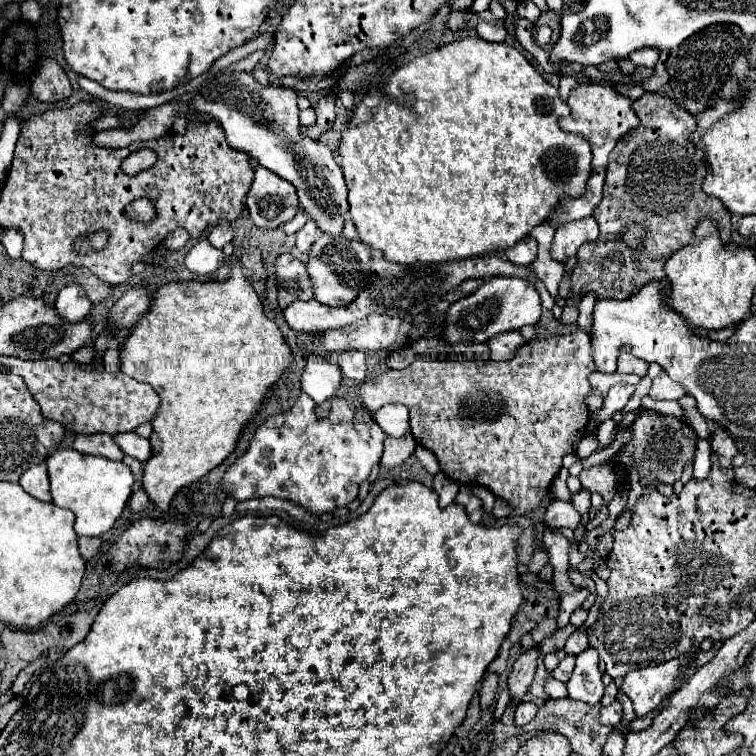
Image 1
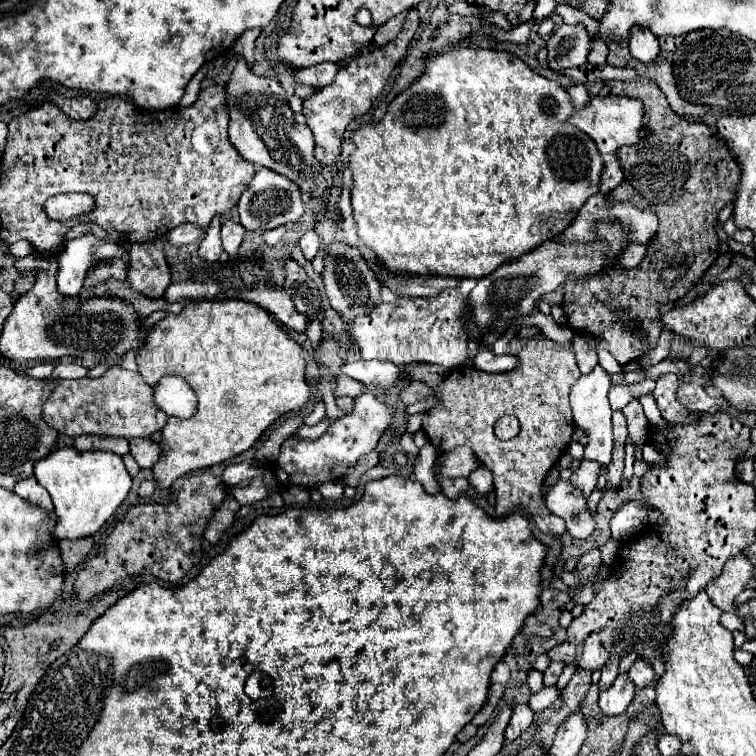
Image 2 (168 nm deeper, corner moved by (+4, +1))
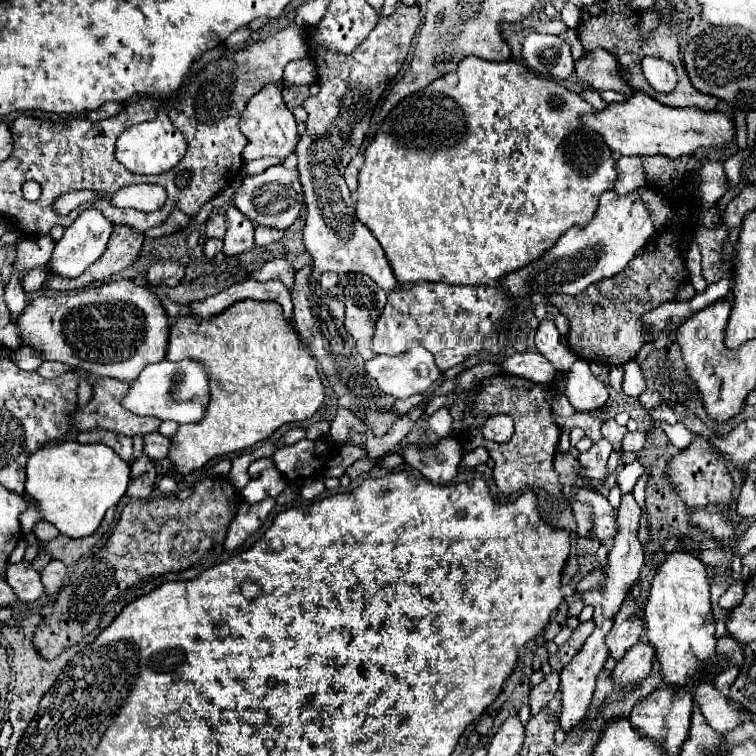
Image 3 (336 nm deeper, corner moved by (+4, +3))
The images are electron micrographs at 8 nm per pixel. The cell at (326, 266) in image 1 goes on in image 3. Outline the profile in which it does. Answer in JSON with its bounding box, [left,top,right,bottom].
[336,273,386,359]

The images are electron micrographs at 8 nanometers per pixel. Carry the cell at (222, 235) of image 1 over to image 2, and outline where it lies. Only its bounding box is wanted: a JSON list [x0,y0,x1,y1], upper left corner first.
[222,219,246,255]

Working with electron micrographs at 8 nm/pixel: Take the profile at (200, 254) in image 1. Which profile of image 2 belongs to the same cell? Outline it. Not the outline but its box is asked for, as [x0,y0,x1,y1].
[198,217,222,261]

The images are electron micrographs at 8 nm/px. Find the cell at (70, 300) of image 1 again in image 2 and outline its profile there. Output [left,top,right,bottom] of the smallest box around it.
[58,233,129,297]

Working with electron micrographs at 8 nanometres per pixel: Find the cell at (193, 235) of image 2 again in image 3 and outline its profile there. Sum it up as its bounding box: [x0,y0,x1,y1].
[206,215,226,239]

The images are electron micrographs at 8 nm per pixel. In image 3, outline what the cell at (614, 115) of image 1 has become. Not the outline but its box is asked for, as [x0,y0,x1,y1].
[582,93,734,159]

